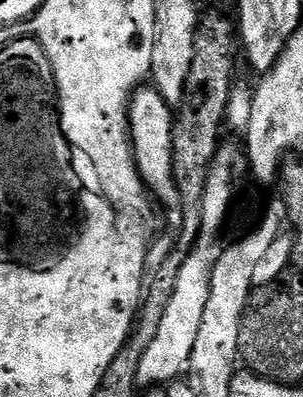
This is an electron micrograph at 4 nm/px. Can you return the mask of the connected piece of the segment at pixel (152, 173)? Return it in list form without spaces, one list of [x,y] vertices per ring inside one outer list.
[[[140,86],[131,98],[131,107],[127,110],[127,123],[131,134],[131,150],[135,153],[135,165],[139,177],[143,179],[146,191],[163,204],[175,204],[179,199],[177,186],[173,178],[173,110],[161,98],[154,86]]]

